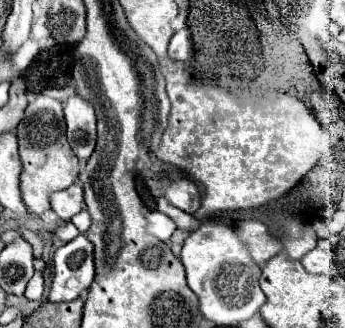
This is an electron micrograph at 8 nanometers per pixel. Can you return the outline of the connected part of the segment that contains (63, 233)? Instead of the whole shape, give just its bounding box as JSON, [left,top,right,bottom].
[55,222,80,243]

